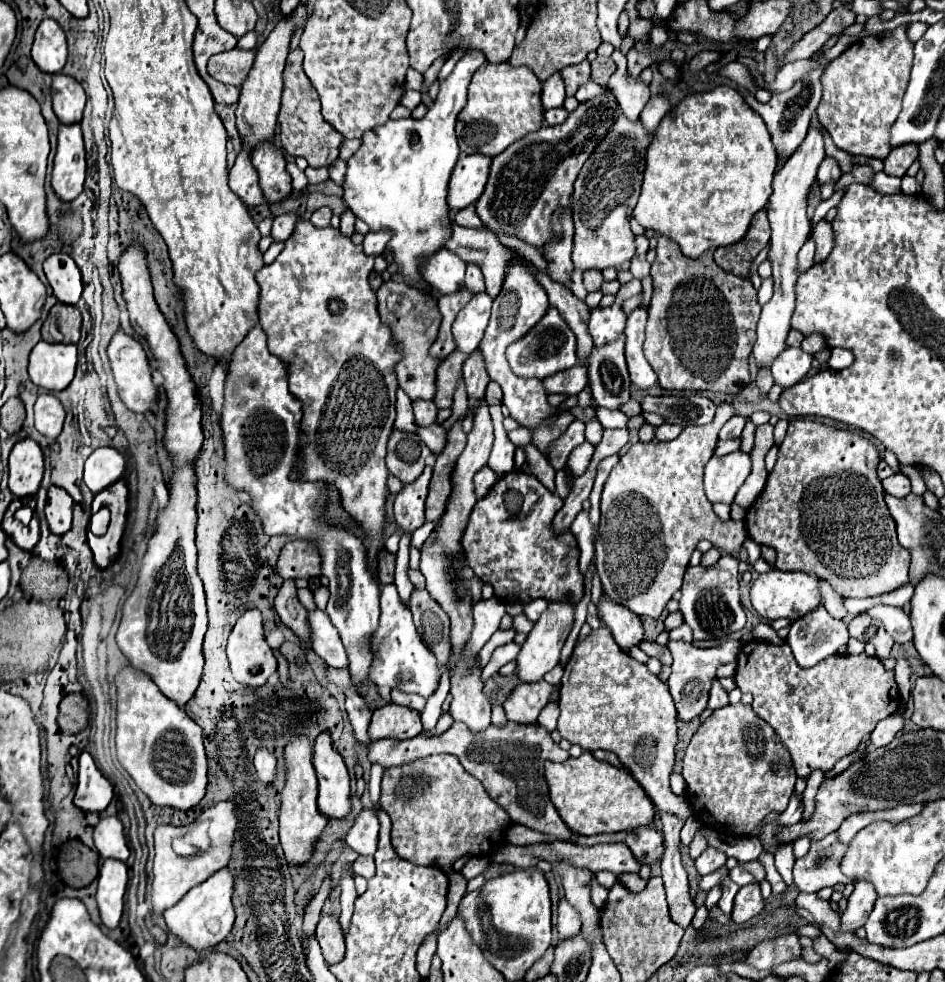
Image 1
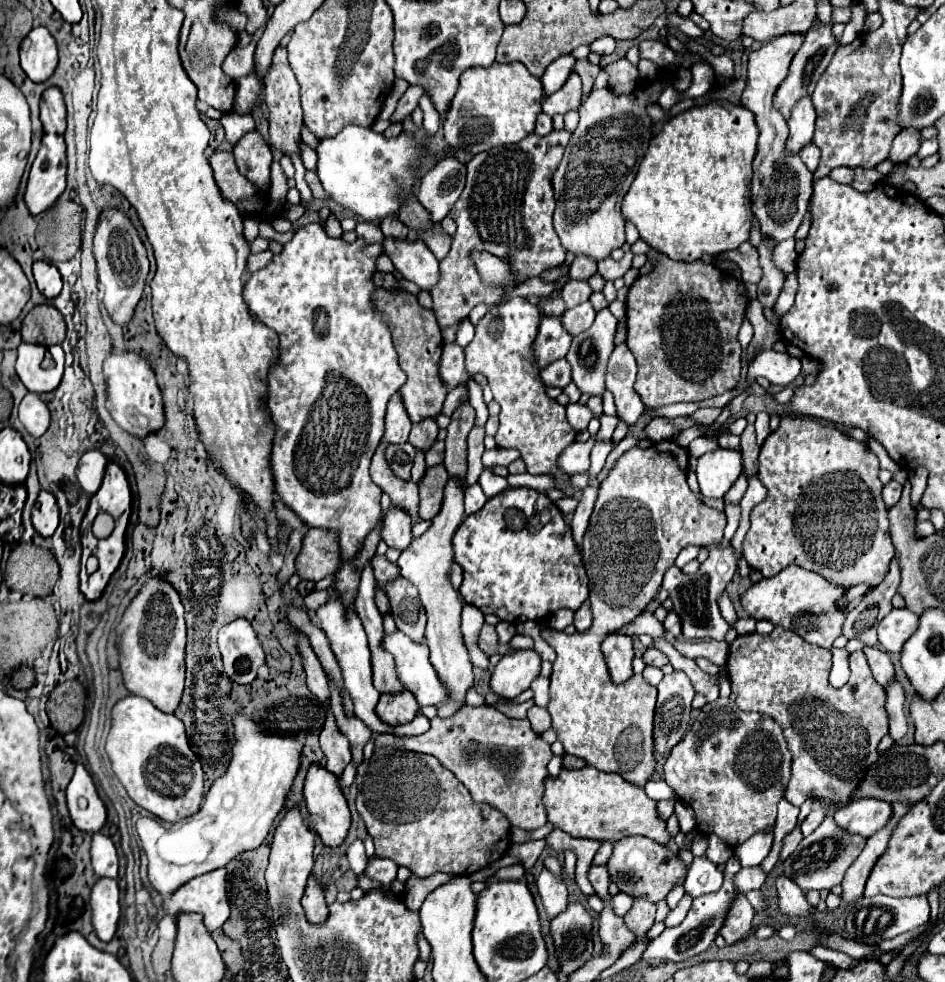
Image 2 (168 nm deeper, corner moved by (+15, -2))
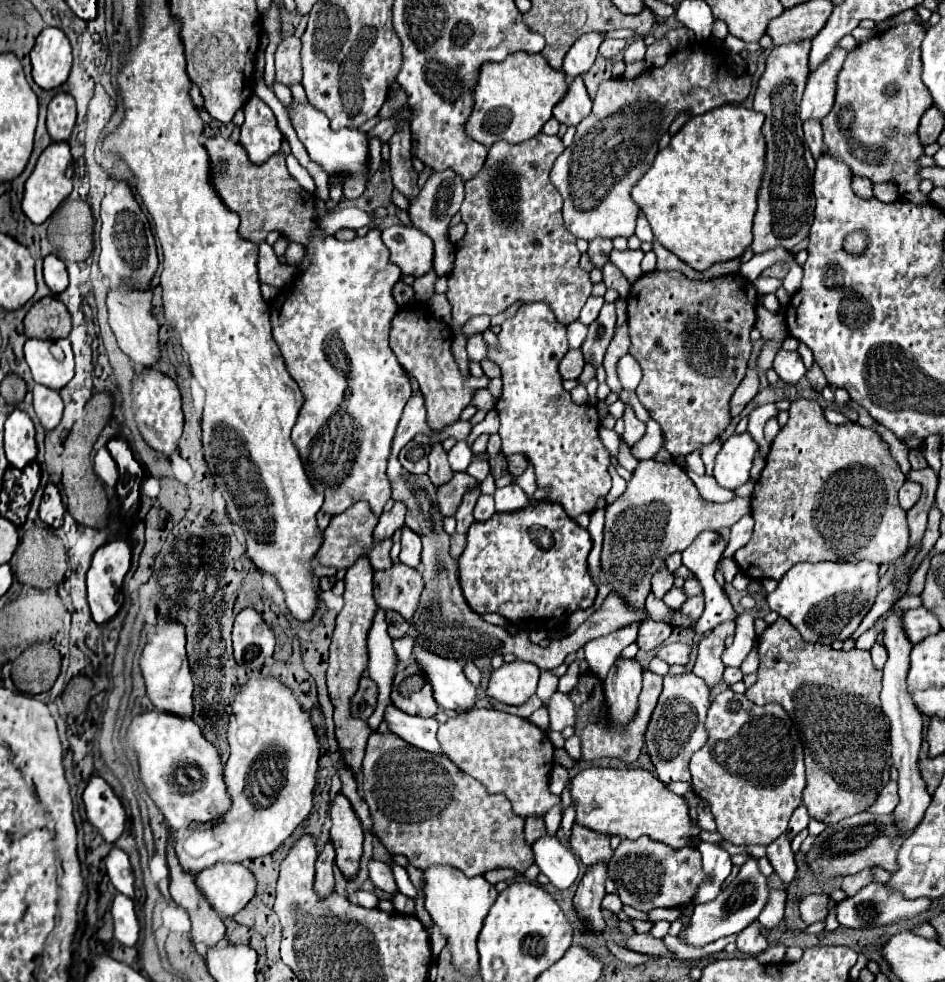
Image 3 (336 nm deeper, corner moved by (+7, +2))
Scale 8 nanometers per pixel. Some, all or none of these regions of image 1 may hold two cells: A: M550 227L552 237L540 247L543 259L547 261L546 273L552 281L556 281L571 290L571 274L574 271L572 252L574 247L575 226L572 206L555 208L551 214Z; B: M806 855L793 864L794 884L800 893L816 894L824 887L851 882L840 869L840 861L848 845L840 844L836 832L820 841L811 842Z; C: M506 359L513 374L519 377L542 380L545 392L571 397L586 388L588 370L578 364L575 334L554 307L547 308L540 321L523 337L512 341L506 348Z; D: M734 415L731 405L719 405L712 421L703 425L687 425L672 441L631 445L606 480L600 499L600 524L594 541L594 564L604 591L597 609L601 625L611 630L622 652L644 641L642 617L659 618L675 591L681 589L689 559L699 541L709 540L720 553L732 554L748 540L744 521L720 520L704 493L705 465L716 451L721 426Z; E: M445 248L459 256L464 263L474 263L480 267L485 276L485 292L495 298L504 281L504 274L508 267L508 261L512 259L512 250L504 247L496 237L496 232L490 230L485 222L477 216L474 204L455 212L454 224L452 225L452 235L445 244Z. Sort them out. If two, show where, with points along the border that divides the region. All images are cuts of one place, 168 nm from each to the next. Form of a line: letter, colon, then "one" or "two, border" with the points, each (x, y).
A: one
B: one
C: two, border (577, 364), (550, 374), (542, 380)
D: two, border (603, 592), (612, 600), (635, 612), (641, 618)
E: two, border (454, 224), (472, 228), (490, 230)

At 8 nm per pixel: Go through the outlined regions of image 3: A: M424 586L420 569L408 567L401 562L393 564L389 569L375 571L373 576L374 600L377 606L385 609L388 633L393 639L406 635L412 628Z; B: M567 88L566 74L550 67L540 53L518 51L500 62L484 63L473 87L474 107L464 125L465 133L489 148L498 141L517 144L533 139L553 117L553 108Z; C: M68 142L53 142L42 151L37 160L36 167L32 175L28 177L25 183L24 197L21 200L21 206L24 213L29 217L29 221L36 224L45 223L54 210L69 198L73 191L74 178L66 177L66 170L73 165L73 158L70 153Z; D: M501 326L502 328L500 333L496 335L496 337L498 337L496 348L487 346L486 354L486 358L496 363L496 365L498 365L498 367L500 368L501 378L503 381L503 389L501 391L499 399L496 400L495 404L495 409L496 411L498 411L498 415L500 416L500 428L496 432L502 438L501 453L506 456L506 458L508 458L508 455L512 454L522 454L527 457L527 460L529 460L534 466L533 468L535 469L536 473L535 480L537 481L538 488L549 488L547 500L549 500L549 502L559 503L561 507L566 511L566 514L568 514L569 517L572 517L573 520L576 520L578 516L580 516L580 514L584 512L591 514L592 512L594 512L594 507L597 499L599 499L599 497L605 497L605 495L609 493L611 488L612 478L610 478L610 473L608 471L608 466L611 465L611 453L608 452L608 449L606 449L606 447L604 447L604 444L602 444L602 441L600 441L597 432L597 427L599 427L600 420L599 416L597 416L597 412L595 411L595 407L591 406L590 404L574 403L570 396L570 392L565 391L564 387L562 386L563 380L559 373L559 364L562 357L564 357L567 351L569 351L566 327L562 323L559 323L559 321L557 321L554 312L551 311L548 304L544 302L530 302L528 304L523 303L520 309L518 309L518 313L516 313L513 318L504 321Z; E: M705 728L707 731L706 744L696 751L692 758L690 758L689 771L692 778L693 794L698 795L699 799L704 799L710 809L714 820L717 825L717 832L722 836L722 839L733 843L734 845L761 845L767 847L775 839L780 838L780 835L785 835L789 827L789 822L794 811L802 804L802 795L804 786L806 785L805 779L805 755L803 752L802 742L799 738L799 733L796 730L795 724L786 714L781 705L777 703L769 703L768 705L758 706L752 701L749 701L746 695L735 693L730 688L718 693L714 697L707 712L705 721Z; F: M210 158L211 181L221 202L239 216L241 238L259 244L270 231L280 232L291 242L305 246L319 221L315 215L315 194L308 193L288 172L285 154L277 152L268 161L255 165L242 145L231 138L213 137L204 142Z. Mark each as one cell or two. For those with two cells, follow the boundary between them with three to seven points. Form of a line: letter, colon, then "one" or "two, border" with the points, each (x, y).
A: two, border (385, 610), (397, 611), (411, 625)
B: one
C: one
D: one
E: one
F: one

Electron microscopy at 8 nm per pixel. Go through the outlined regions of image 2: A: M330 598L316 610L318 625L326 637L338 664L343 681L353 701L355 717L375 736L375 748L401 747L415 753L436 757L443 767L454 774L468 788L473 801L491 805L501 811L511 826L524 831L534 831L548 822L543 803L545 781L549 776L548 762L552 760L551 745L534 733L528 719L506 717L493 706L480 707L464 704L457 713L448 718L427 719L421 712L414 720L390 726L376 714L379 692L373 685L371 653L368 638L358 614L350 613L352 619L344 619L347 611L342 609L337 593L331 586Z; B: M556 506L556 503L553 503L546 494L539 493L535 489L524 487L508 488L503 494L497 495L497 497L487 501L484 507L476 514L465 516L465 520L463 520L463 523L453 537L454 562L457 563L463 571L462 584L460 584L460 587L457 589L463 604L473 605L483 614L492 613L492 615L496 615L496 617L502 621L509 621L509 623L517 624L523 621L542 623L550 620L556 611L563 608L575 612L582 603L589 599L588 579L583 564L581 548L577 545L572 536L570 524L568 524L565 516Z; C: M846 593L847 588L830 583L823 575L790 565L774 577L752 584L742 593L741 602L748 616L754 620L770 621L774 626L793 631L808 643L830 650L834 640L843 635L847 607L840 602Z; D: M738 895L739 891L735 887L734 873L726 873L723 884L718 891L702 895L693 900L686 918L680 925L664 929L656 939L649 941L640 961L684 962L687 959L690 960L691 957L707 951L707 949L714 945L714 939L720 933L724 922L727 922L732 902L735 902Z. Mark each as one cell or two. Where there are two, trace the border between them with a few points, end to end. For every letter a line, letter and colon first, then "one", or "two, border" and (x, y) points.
A: two, border (431, 721), (424, 732), (415, 736), (397, 737), (387, 733), (374, 735)
B: one
C: one
D: one

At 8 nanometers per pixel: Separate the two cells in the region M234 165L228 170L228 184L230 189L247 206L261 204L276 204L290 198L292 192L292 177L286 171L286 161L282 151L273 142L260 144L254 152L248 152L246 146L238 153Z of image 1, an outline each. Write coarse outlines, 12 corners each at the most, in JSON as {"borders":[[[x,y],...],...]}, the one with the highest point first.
{"borders":[[[273,142],[249,156],[265,204],[293,195],[284,155]],[[246,146],[228,170],[230,189],[247,206],[264,204]]]}

